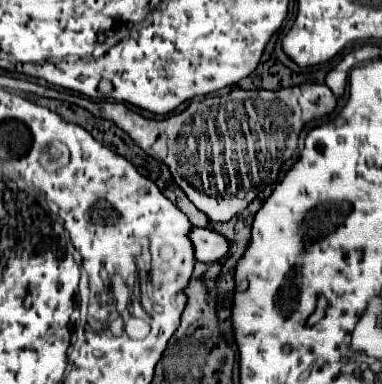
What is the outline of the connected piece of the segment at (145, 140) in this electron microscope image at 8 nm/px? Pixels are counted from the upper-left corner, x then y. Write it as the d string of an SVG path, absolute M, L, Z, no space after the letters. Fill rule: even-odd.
M302 84L294 88L282 88L276 92L268 90L238 90L234 88L226 96L214 96L204 98L198 102L190 102L186 110L178 114L170 114L166 118L146 118L134 110L130 110L122 102L110 102L110 100L92 100L88 96L70 92L70 102L90 110L94 116L104 116L116 126L126 128L126 132L140 142L140 146L160 162L166 162L170 168L174 180L184 188L188 198L196 208L200 208L204 214L210 216L210 220L226 222L240 210L244 210L254 198L260 196L268 184L276 184L280 180L280 172L284 170L286 162L290 162L298 150L298 136L310 120L320 120L334 112L336 108L336 96L332 90L326 88L326 84ZM158 138L166 138L166 144L158 144Z

